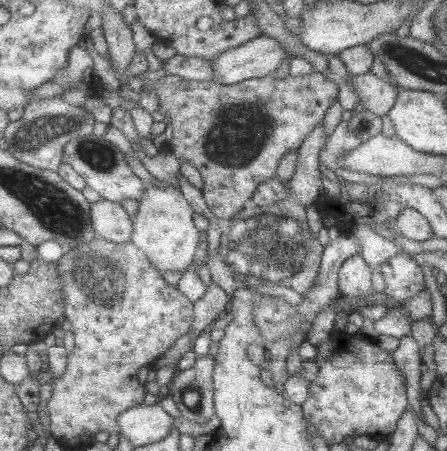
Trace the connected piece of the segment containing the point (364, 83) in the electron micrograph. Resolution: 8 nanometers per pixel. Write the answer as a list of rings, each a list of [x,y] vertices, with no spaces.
[[[371,71],[352,75],[351,82],[360,97],[359,103],[376,115],[388,114],[395,104],[398,90]]]

